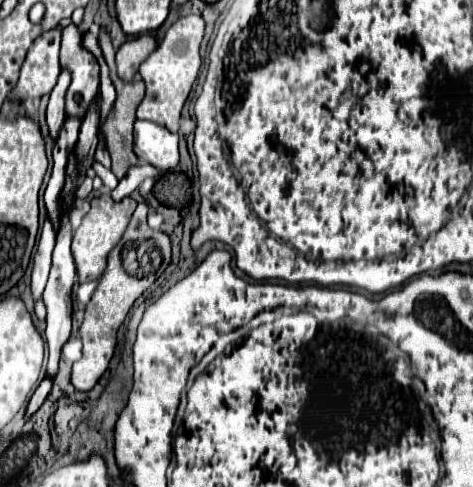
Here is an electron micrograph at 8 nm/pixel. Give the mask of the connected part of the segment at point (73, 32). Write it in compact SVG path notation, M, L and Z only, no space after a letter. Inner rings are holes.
M76 24L62 30L60 66L72 74L66 90L66 116L78 116L82 120L100 96L100 64L94 54L82 46L82 32ZM74 94L82 94L82 104L74 102Z

